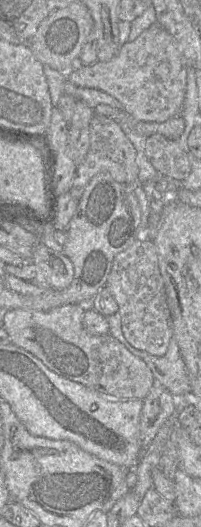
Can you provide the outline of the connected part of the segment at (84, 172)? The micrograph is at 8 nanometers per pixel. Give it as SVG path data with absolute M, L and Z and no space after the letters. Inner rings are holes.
M89 150L83 162L77 166L69 194L79 201L90 180L100 172L108 173L119 183L126 183L127 181L126 171L122 165L104 154Z

